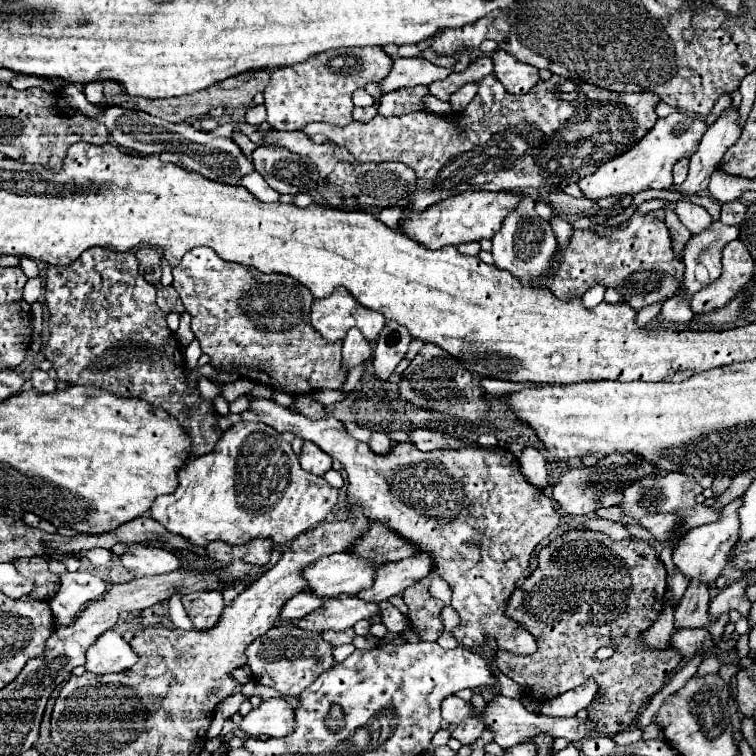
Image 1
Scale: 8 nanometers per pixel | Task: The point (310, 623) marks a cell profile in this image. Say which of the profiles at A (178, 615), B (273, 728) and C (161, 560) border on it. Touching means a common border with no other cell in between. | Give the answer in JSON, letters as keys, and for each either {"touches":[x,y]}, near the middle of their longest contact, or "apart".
{"A":"apart","B":"apart","C":"apart"}

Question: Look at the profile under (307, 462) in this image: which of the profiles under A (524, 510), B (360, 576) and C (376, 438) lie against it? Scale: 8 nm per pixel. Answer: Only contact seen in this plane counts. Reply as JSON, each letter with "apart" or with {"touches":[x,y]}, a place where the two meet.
{"A":{"touches":[321,448]},"B":"apart","C":"apart"}

